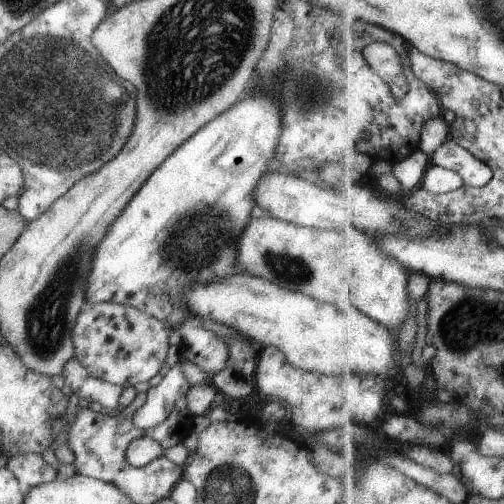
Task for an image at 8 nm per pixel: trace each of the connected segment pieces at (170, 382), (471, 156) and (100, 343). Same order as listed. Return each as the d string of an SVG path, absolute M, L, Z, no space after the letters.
M180 363L174 364L161 382L147 391L146 402L134 414L134 426L146 430L158 426L172 412L178 398L184 398L191 387Z
M454 138L452 140L446 140L446 144L434 154L432 157L432 164L456 170L462 178L465 178L466 185L474 187L482 187L490 184L490 182L494 180L496 174L496 171L490 164L482 160L479 156L476 156L476 154L468 150L468 148L460 146L460 143Z
M90 302L76 316L72 328L74 358L84 366L94 378L129 387L138 382L146 382L156 374L166 362L170 327L157 318L132 306L114 302Z

